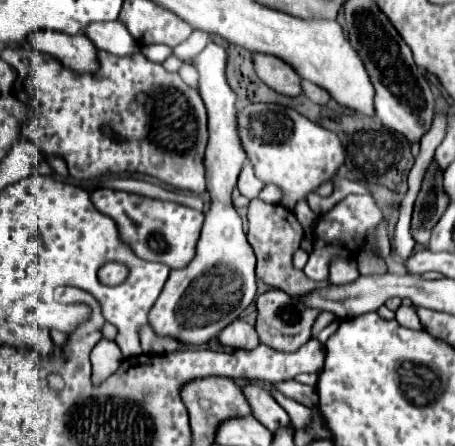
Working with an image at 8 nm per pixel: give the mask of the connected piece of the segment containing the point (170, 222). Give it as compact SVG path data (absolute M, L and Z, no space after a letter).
M106 187L94 191L94 207L100 213L114 219L122 243L126 243L132 249L132 253L138 255L140 259L160 261L170 269L182 269L192 261L196 251L196 241L200 237L200 229L204 223L204 213L184 205L146 197L140 197L140 203L136 203L136 197Z

